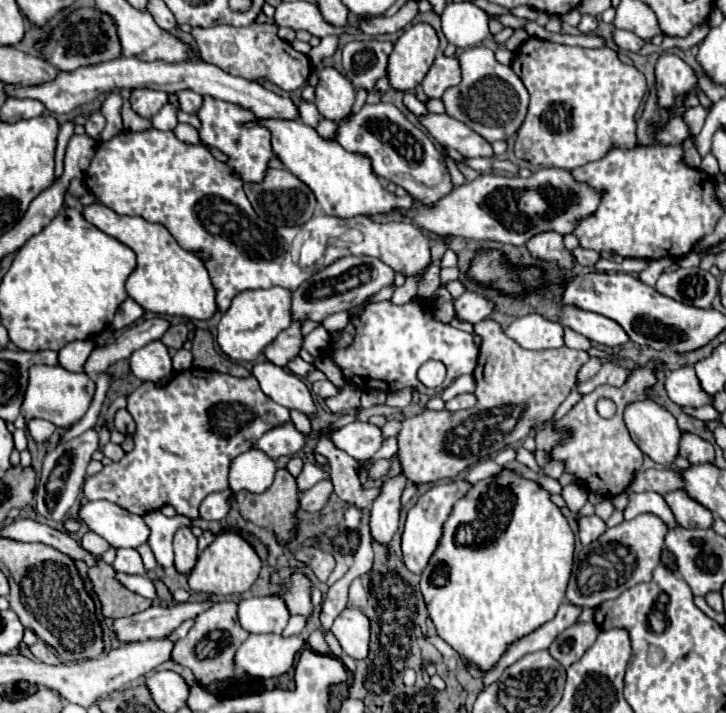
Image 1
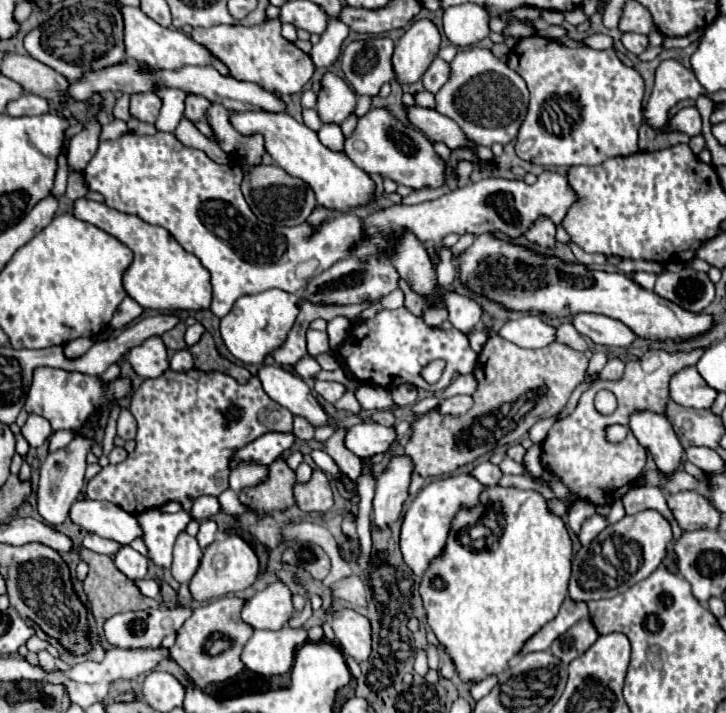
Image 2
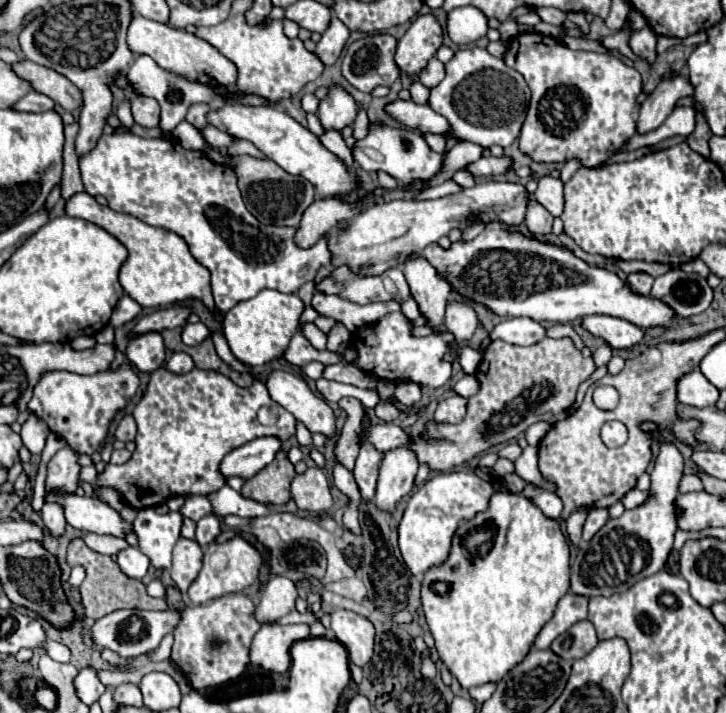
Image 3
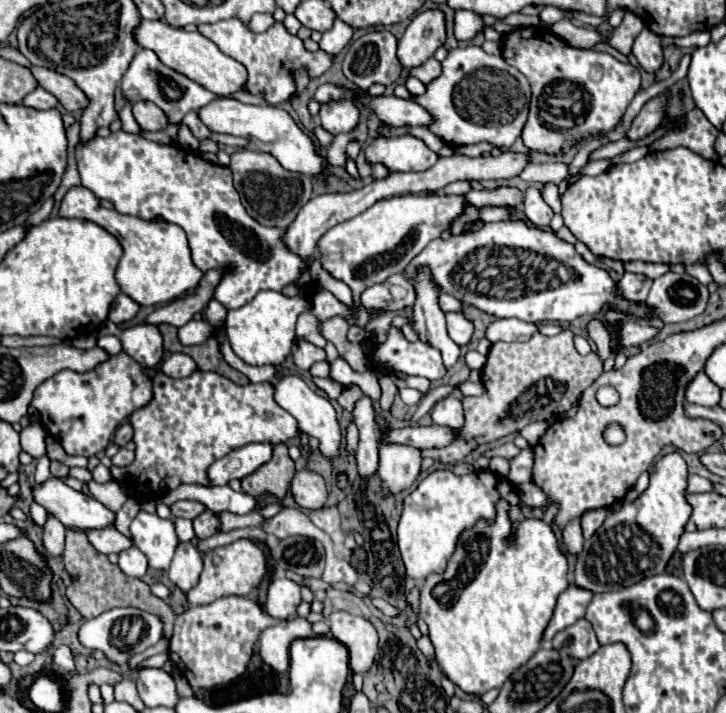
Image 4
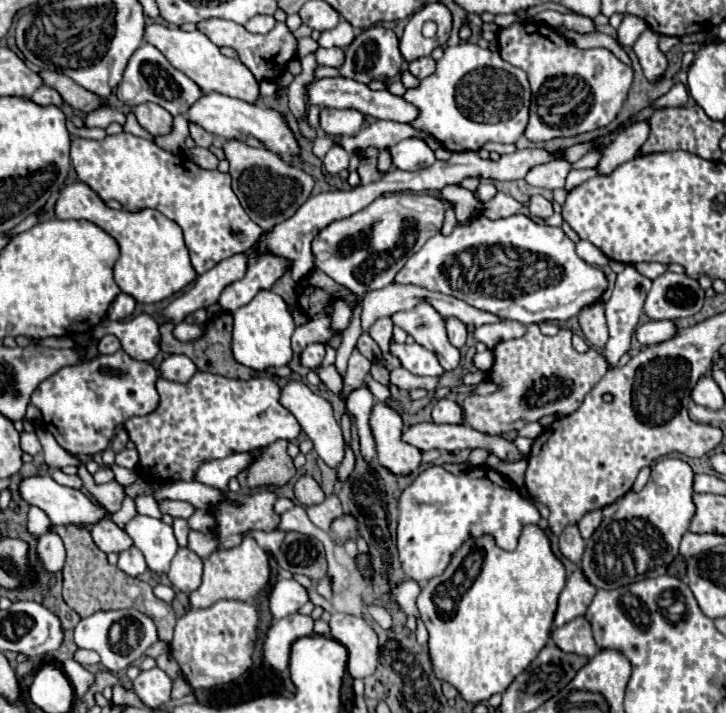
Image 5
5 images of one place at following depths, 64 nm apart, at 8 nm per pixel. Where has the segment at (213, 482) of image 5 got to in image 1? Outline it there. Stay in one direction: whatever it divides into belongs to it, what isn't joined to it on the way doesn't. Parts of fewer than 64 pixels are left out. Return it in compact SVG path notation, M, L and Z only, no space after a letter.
M292 422L282 424L280 428L268 430L256 444L254 448L262 450L268 458L276 460L280 456L294 456L306 442L306 436L300 434Z

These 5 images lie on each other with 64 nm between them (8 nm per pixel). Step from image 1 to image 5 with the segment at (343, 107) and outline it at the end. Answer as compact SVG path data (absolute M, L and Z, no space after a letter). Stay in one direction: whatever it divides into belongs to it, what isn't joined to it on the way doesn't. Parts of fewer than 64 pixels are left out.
M322 108L320 110L320 128L330 136L356 136L364 124L364 114L356 110L336 110Z

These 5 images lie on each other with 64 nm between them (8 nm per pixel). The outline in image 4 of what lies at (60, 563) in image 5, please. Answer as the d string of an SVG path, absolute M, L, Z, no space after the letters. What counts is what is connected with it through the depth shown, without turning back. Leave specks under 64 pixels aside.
M50 516L44 526L42 544L44 544L46 554L50 556L62 556L64 552L64 526L54 516Z

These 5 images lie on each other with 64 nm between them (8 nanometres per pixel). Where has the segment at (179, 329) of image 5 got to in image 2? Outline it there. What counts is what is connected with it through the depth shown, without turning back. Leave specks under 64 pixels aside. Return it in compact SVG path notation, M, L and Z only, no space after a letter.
M196 322L196 324L188 326L188 330L186 330L186 334L184 334L184 340L186 340L188 346L194 346L194 344L202 338L202 334L204 334L204 326L202 326L200 322Z

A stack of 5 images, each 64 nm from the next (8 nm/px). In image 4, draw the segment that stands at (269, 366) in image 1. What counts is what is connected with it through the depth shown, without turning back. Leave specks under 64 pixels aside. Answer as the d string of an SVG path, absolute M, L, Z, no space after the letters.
M282 376L278 380L278 384L274 384L276 388L276 402L288 410L296 420L298 420L298 426L304 434L316 438L320 442L320 454L326 458L326 460L334 460L338 454L340 454L340 442L342 442L342 432L340 432L340 426L338 426L338 420L336 420L336 412L330 404L328 398L324 396L318 396L316 392L312 392L306 382L300 378L300 376Z

